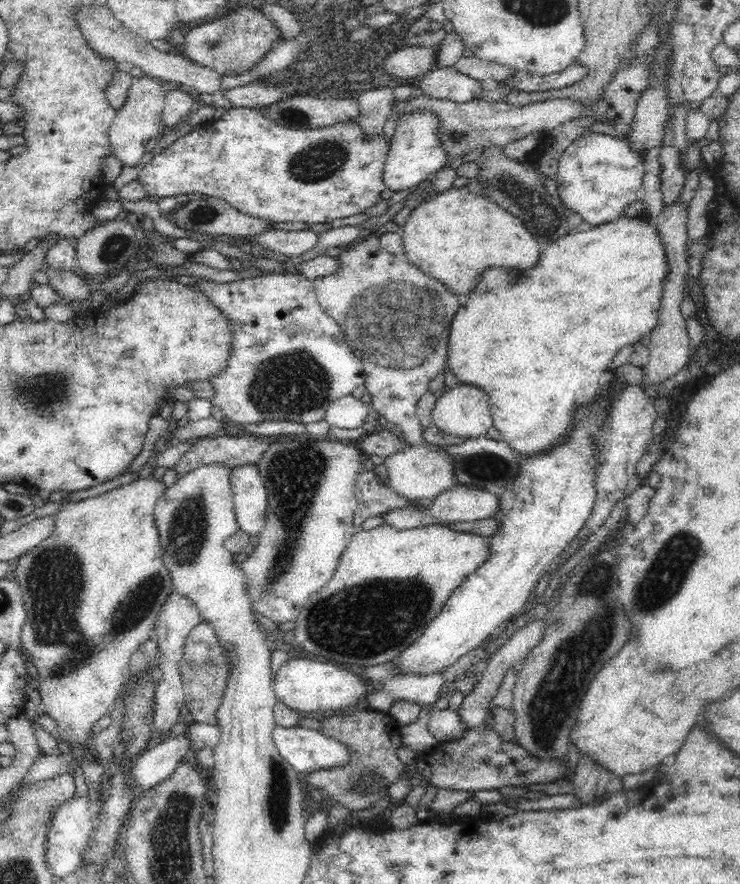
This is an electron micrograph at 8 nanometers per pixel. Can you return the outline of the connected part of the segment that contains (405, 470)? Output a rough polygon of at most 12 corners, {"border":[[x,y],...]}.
{"border":[[426,441],[383,459],[388,488],[412,502],[456,485],[452,457]]}

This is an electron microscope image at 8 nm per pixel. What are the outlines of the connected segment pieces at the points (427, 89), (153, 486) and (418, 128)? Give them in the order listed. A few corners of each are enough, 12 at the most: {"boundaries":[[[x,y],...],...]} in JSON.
{"boundaries":[[[450,67],[428,72],[428,98],[462,103],[481,98],[482,82]],[[163,482],[16,560],[43,711],[87,748],[173,588]],[[438,117],[399,118],[381,175],[396,192],[416,187],[446,162]]]}

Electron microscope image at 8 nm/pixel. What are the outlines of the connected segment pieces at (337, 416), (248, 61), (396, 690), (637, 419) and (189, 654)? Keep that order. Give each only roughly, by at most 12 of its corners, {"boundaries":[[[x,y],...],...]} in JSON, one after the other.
{"boundaries":[[[346,395],[331,402],[330,427],[354,430],[372,416],[366,399]],[[254,2],[190,30],[178,51],[222,77],[281,36]],[[440,673],[404,674],[384,682],[366,706],[385,714],[394,700],[429,706]],[[626,385],[599,432],[596,504],[569,557],[604,524],[654,437],[658,412]],[[216,631],[190,632],[179,669],[195,721],[218,724],[229,676]]]}

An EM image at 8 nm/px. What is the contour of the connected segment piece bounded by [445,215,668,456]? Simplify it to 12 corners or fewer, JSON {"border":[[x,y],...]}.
{"border":[[641,215],[488,266],[446,370],[519,456],[656,326]]}

